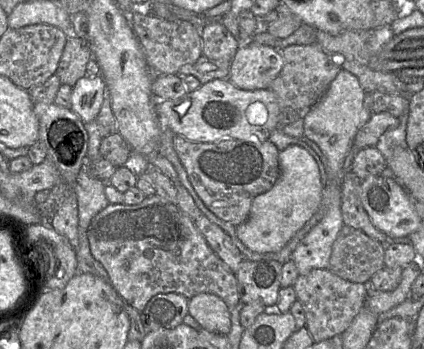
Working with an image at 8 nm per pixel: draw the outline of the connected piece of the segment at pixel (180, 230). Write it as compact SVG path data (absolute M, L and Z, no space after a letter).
M157 195L146 197L136 205L109 204L91 221L87 232L92 256L106 270L108 282L118 295L138 312L158 294L178 293L190 299L200 293L215 294L231 310L241 307L237 277L210 248L203 235L177 204Z

